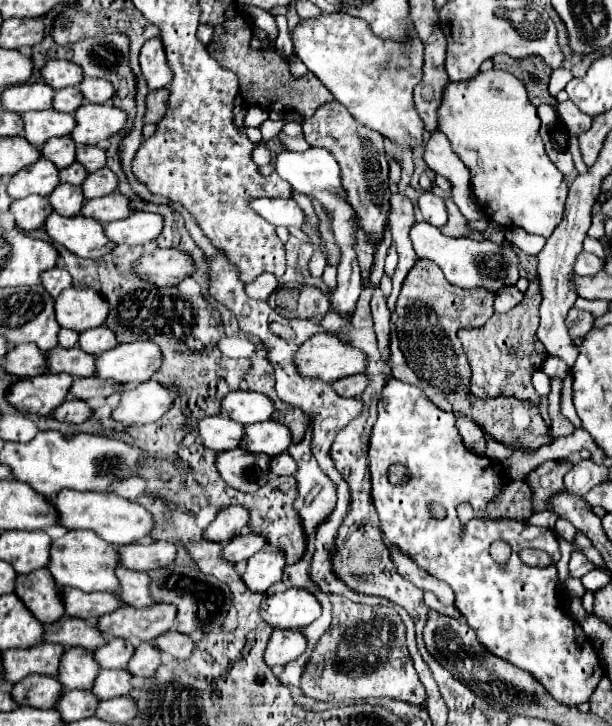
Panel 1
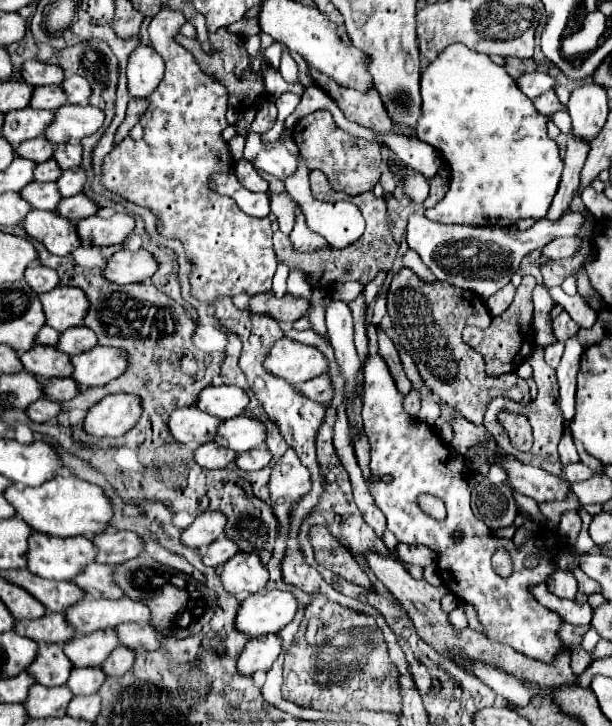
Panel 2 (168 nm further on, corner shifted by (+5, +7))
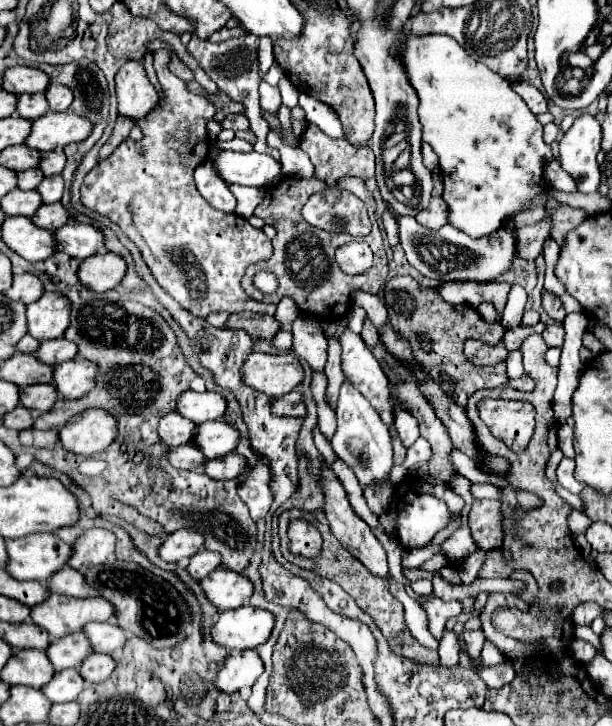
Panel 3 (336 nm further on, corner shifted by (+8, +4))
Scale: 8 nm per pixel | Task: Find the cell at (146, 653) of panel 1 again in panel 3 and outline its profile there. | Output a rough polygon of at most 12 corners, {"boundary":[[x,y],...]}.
{"boundary":[[94,652],[80,666],[86,682],[104,682],[116,662]]}

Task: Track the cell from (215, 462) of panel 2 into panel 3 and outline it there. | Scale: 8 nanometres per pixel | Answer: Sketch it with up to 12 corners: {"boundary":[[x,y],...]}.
{"boundary":[[192,444],[170,448],[174,468],[200,470],[206,460]]}

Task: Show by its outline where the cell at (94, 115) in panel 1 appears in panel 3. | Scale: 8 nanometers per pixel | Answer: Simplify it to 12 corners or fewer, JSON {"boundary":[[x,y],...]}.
{"boundary":[[46,112],[24,142],[48,152],[84,140],[92,124],[74,112]]}

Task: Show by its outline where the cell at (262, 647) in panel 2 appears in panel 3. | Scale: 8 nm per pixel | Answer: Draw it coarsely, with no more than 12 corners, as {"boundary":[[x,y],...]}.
{"boundary":[[256,650],[228,652],[216,674],[224,694],[248,690],[264,672]]}

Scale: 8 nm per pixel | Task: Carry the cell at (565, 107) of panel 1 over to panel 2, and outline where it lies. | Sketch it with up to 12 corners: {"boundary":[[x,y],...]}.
{"boundary":[[555,91],[537,97],[535,109],[551,117],[563,109]]}

